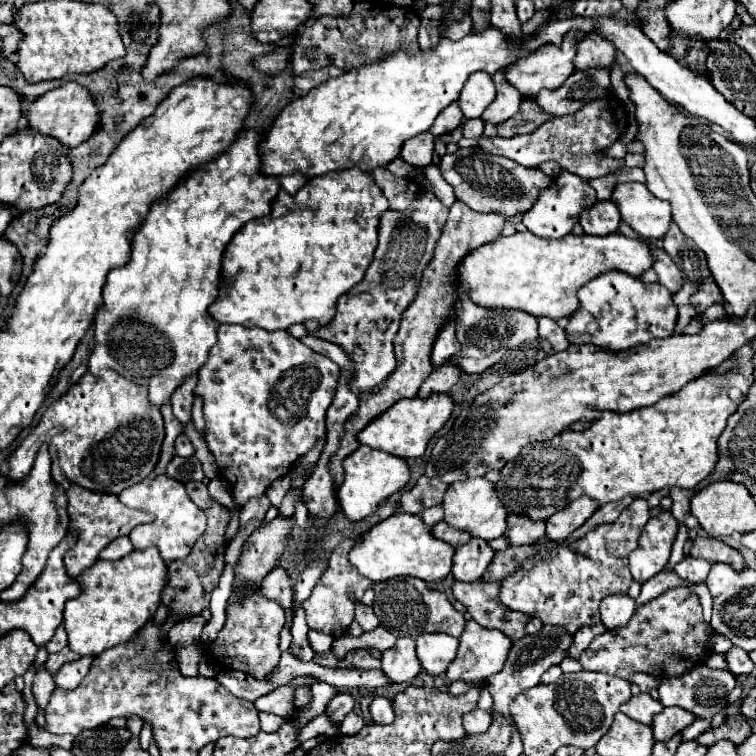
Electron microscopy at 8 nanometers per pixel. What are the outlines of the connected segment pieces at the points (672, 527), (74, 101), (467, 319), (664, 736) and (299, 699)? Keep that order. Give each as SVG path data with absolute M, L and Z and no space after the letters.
M661 511L657 517L649 519L641 537L639 547L629 555L631 575L637 583L645 583L665 569L671 553L671 545L677 535L677 521L669 511Z
M67 81L61 87L37 97L29 105L27 113L31 129L53 135L67 147L77 147L79 143L87 141L87 137L91 137L91 133L95 133L99 125L99 105L95 105L95 97L91 97L91 93L87 93L87 89L83 89L83 85L75 81Z
M463 297L463 305L457 317L457 339L461 343L461 351L457 353L457 363L455 357L451 357L453 365L459 365L463 373L473 375L473 373L483 373L491 365L499 363L499 359L509 351L511 347L517 347L521 343L531 343L535 341L537 335L537 319L523 313L523 311L513 311L513 309L483 309L475 303L469 301L469 297Z
M667 707L659 715L653 717L653 737L655 741L669 741L675 733L683 731L687 725L695 721L693 713L687 713L685 709Z
M303 685L303 687L295 687L293 689L293 705L295 709L303 709L311 703L313 699L313 693L311 693L311 687L309 685Z

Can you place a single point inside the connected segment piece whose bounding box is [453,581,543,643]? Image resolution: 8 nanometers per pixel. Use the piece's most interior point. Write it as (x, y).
(481, 600)

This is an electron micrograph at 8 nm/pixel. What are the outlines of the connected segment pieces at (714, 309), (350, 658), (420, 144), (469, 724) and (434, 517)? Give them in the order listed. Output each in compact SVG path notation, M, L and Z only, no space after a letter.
M711 305L711 309L707 309L707 313L703 313L703 325L707 321L715 321L715 319L723 319L723 317L727 317L725 305Z
M355 649L355 651L349 651L349 653L345 655L345 661L351 663L355 669L381 670L379 659L375 659L367 649Z
M431 131L419 133L419 137L413 137L411 141L403 143L401 159L415 167L429 165L433 161L433 143L435 143L435 137L431 137Z
M471 711L471 713L465 713L463 715L463 727L467 733L483 733L487 731L491 723L491 717L489 717L489 711Z
M435 505L435 507L431 507L431 509L425 509L425 511L421 513L421 519L423 519L423 523L425 523L427 527L437 525L437 523L443 519L443 507L441 507L441 505Z

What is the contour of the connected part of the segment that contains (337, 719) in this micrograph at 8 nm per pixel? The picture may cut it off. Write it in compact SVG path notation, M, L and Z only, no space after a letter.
M338 693L328 704L325 713L336 724L340 725L345 716L353 710L354 698L349 693Z

